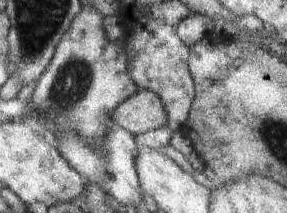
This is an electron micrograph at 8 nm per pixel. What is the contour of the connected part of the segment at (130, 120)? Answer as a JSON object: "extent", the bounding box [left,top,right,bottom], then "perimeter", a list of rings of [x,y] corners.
{"extent":[111,88,169,134],"perimeter":[[[139,88],[137,93],[113,110],[111,125],[126,129],[130,134],[142,134],[169,126],[168,115],[161,98],[148,89]]]}

